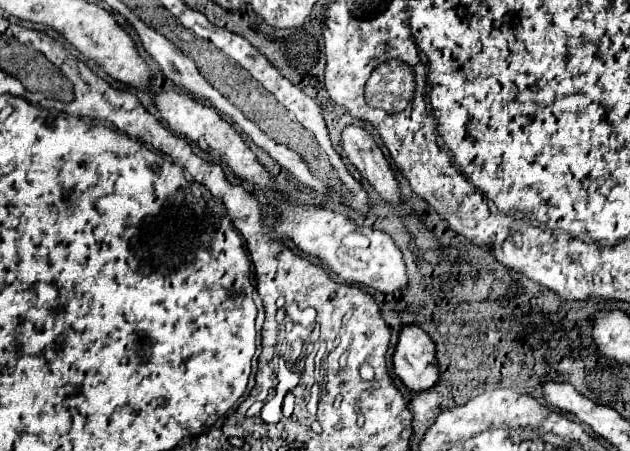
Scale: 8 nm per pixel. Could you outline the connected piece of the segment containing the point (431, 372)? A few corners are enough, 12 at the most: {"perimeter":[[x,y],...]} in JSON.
{"perimeter":[[403,324],[393,370],[415,392],[439,378],[435,344]]}

